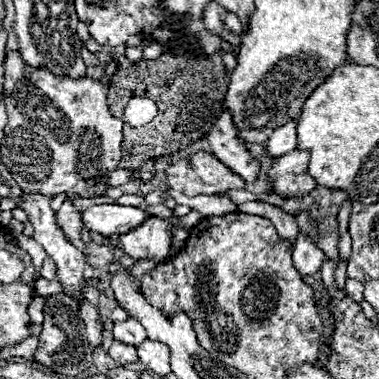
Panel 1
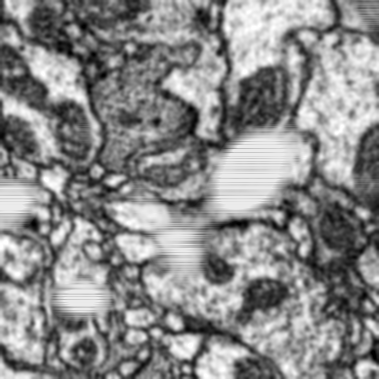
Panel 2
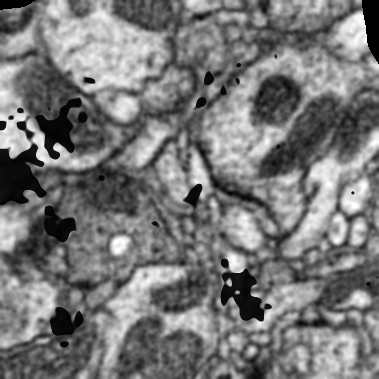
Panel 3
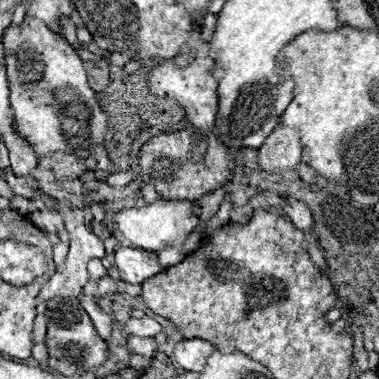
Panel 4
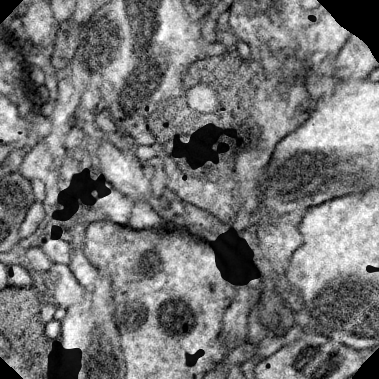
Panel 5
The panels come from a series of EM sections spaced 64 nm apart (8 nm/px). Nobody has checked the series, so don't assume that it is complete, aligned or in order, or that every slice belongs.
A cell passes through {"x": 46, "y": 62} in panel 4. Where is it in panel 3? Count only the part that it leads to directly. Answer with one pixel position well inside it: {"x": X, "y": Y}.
{"x": 164, "y": 322}

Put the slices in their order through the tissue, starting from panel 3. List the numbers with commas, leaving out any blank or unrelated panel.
3, 1, 5, 2, 4

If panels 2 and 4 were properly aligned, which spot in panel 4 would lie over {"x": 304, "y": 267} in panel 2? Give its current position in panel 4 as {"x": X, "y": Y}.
{"x": 310, "y": 260}

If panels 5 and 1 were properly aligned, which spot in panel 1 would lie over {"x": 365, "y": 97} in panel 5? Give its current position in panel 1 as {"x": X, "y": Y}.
{"x": 265, "y": 4}

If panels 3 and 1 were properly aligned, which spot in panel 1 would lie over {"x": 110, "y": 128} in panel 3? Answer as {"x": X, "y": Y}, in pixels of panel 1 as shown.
{"x": 263, "y": 126}

